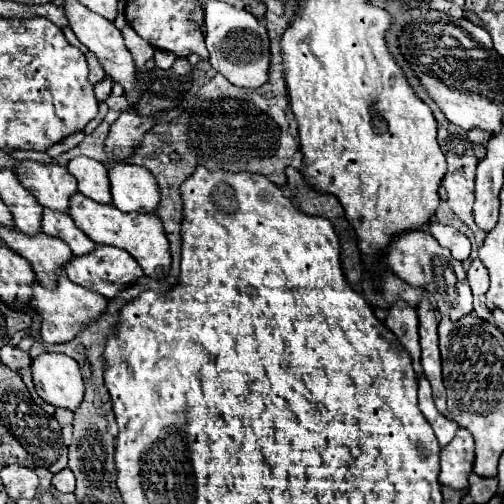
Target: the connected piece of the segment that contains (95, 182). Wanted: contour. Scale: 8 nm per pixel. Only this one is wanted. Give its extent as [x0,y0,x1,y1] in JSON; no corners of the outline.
[68,157,112,203]

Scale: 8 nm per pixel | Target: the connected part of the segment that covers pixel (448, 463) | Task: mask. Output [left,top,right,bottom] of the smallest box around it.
[438,427,474,491]

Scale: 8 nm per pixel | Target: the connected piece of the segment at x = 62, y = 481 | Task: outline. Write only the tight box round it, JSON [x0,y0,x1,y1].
[52,469,74,493]

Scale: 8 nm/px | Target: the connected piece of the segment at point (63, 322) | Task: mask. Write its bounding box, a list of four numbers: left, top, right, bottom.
[32,275,108,343]

